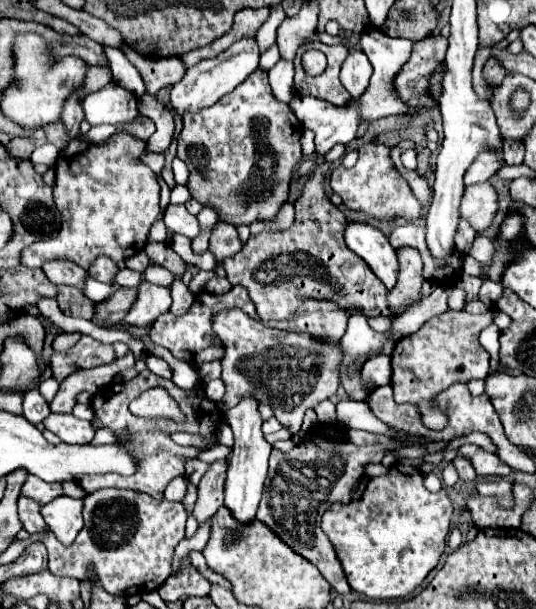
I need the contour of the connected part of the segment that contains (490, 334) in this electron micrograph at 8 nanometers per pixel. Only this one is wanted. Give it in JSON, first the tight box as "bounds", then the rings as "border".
{"bounds":[479,325,499,371],"border":[[[489,325],[481,331],[479,335],[479,343],[483,343],[483,347],[489,351],[491,355],[491,371],[497,371],[497,355],[499,355],[499,329],[497,325]]]}

